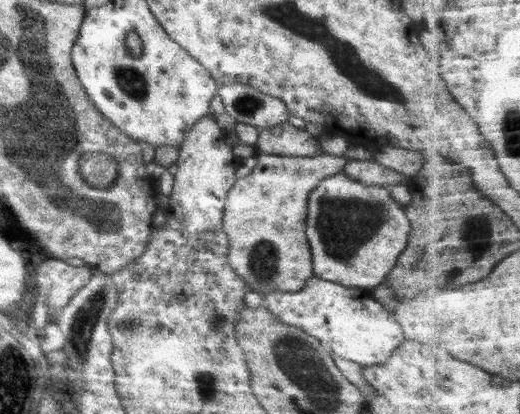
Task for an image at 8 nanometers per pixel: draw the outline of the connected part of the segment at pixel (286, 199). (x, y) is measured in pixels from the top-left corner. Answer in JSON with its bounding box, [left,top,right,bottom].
[223,154,348,294]

